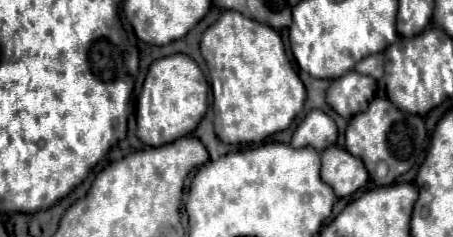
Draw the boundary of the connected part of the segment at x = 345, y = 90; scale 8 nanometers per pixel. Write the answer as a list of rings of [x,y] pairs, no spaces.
[[[350,71],[344,77],[332,81],[332,85],[326,91],[326,101],[338,115],[350,119],[358,111],[366,111],[374,97],[374,91],[376,91],[374,77]]]

